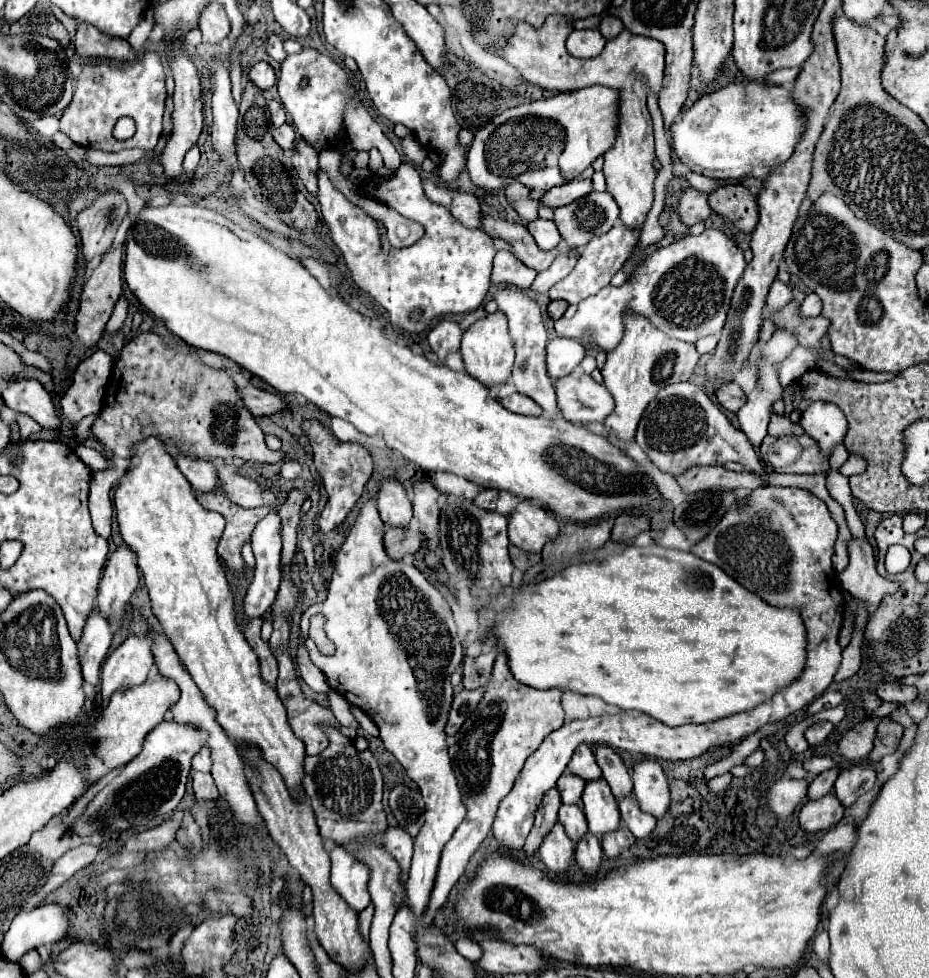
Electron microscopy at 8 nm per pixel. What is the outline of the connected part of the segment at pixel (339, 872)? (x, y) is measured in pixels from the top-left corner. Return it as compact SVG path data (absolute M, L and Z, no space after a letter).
M335 845L331 851L331 885L355 909L363 911L369 899L369 867L359 861L347 847Z

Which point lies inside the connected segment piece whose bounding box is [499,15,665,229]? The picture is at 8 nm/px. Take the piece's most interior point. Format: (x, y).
(541, 56)

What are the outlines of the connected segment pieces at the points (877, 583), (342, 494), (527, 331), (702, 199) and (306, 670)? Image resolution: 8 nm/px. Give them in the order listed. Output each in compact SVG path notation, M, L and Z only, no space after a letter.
M851 539L847 545L849 565L843 573L839 573L839 581L843 589L847 589L855 599L867 603L869 613L879 607L883 595L895 591L899 587L895 581L887 581L875 569L875 553L867 539Z
M313 419L303 421L301 427L303 427L303 433L309 437L309 443L313 445L313 453L315 453L313 463L315 463L315 469L321 475L321 481L323 481L325 491L329 495L327 505L321 511L319 521L317 521L319 531L327 533L327 531L333 531L335 527L339 527L343 523L347 513L353 509L353 505L361 497L361 493L365 489L365 483L371 477L373 461L371 461L369 451L363 445L359 445L359 443L343 443L327 427L313 429Z
M503 289L495 297L499 309L507 315L507 325L509 325L509 335L513 339L515 347L515 365L513 365L513 383L519 393L531 397L535 403L539 403L545 411L553 413L557 409L555 403L555 389L551 379L547 377L545 369L545 345L547 345L547 331L541 321L541 309L535 301L519 293L517 289Z
M689 187L681 195L679 205L675 209L683 217L683 223L689 225L689 227L705 221L711 215L711 209L707 209L707 193L699 191L699 189L693 189L693 187Z
M303 643L299 645L299 651L297 651L297 667L299 667L299 673L303 677L303 681L315 691L315 693L327 693L331 687L327 685L327 679L325 675L311 663Z

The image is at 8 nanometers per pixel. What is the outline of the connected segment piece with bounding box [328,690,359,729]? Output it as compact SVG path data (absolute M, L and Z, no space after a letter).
M330 690L328 693L328 707L342 726L352 727L355 729L359 727L358 722L349 711L348 702L335 690Z

